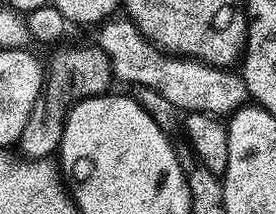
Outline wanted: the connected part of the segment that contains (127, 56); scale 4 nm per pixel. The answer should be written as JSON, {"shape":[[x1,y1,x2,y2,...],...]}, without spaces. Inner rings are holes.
{"shape":[[111,18,101,24,100,46,110,59,110,73,115,80,134,87,156,89,164,101,172,101,179,112,229,117,247,106,250,94,241,74,234,69,210,67,207,63,168,55,143,37,129,18]]}

